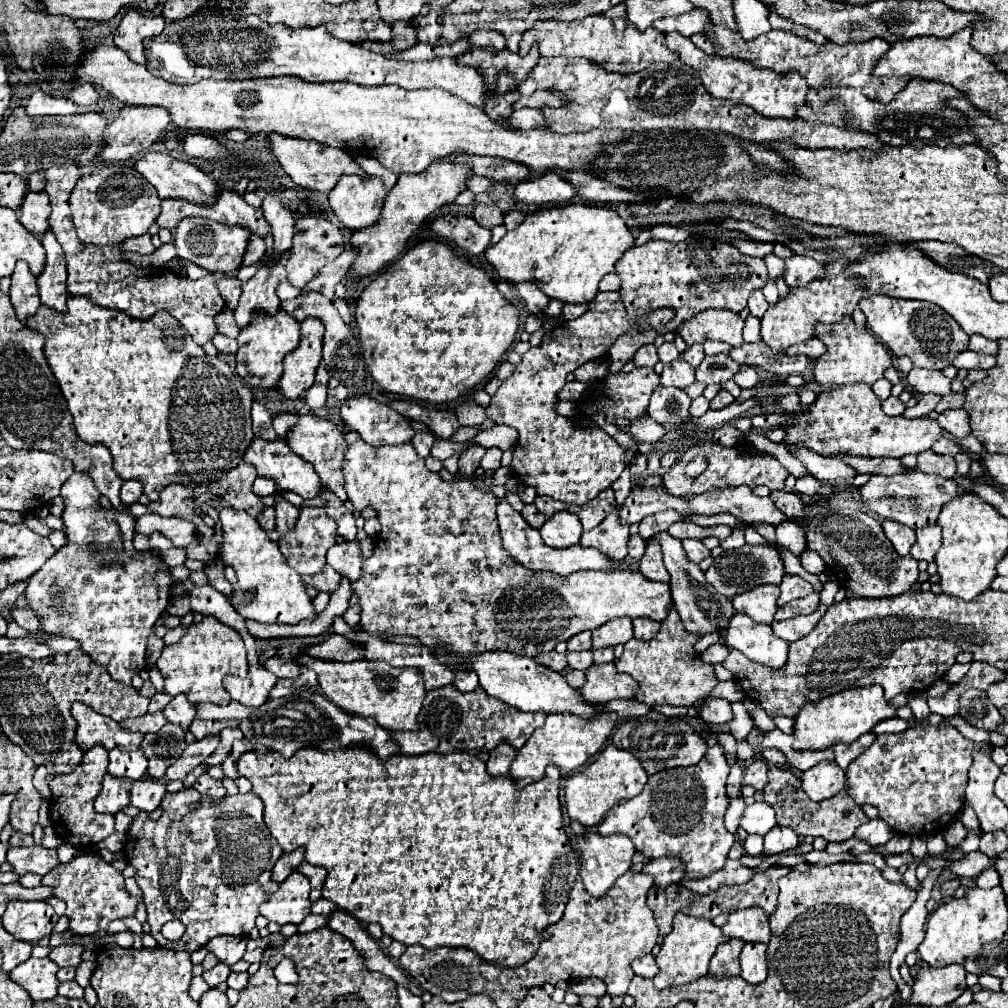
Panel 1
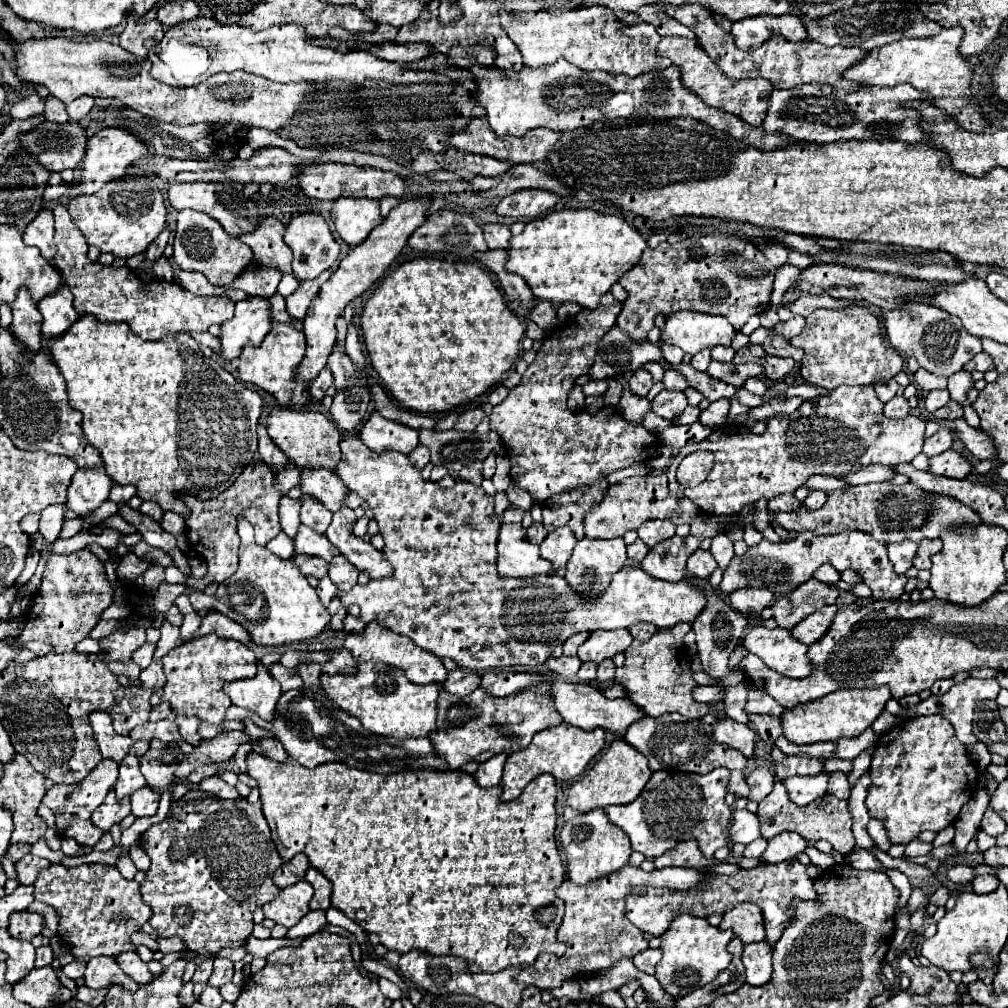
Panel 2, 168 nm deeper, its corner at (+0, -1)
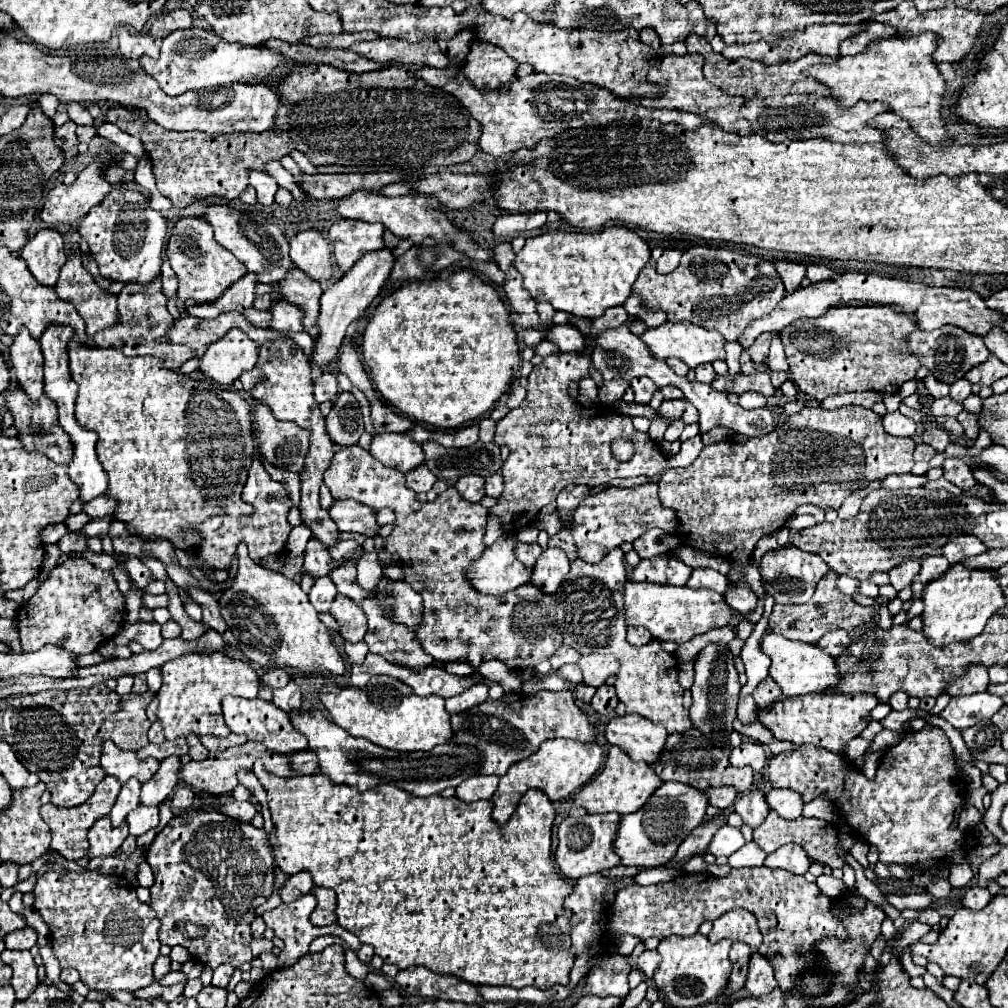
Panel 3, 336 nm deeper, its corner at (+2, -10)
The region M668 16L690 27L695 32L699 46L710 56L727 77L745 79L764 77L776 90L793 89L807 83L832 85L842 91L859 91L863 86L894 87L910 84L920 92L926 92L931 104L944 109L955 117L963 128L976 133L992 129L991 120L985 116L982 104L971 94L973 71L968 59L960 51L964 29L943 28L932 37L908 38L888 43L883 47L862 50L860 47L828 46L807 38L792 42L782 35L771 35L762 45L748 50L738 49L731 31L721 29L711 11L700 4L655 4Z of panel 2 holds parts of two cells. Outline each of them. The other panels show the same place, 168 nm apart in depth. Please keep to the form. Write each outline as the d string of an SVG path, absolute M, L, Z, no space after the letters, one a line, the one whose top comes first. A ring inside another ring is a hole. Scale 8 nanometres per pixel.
M655 4L668 16L690 27L695 32L699 46L710 56L727 77L732 79L745 79L764 77L768 79L776 90L793 89L807 83L822 83L832 85L842 91L859 91L863 85L853 83L844 77L846 69L864 61L869 55L869 50L860 47L844 47L843 45L828 46L814 42L807 38L803 41L792 42L782 35L771 35L762 45L748 50L738 49L731 31L721 29L714 21L711 11L700 4L672 5Z
M943 28L932 37L908 38L888 43L869 50L869 55L857 65L846 69L844 77L863 86L894 87L910 84L920 92L926 92L931 104L944 109L948 116L955 117L963 128L976 133L992 129L991 120L985 116L982 104L971 94L973 71L968 59L960 51L964 29Z

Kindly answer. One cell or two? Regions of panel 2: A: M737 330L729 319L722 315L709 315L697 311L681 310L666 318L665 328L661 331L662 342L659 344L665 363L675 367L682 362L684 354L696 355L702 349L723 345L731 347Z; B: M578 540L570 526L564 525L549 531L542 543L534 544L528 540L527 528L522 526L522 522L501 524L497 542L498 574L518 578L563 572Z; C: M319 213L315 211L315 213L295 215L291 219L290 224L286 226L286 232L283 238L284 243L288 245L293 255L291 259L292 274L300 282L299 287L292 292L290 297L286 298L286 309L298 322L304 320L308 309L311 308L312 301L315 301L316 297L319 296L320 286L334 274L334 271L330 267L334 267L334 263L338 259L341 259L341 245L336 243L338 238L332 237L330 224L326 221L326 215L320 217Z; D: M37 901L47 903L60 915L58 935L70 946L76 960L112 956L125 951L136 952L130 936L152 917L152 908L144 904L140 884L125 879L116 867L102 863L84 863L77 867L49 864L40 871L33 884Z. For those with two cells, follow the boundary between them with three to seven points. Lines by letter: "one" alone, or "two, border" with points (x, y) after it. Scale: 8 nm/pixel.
A: two, border (662, 342), (676, 344), (685, 353)
B: two, border (539, 544), (539, 553), (559, 571)
C: two, border (329, 269), (325, 268), (315, 277), (300, 282)
D: one

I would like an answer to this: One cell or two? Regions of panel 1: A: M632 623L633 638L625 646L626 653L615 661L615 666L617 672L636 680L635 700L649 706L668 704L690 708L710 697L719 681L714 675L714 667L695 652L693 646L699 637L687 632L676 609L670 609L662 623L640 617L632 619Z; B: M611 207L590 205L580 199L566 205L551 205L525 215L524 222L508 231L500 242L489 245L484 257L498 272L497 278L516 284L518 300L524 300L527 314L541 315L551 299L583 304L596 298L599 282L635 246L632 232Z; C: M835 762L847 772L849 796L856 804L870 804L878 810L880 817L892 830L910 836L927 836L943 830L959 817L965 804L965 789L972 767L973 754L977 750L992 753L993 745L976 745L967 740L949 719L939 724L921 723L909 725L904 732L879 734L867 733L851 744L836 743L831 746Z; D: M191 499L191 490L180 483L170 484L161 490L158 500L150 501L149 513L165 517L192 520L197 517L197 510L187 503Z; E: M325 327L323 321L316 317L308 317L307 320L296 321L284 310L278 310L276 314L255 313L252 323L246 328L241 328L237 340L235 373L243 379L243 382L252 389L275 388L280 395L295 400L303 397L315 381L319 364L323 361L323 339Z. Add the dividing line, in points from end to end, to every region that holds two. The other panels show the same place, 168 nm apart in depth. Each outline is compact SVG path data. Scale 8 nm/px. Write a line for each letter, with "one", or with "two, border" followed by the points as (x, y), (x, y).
A: two, border (661, 623), (657, 634), (650, 639), (638, 640), (633, 638)
B: two, border (515, 283), (532, 282), (551, 298)
C: two, border (876, 734), (873, 741), (848, 766), (847, 772)
D: one
E: two, border (301, 321), (299, 343), (283, 358), (282, 373), (277, 388)

